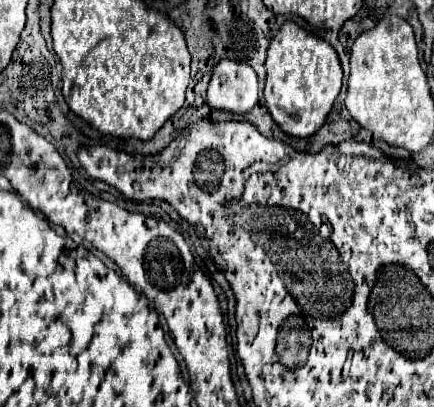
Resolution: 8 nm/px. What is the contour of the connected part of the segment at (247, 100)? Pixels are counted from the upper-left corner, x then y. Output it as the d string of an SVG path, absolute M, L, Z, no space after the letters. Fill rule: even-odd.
M221 60L207 88L207 106L245 114L257 102L257 72L243 62Z

